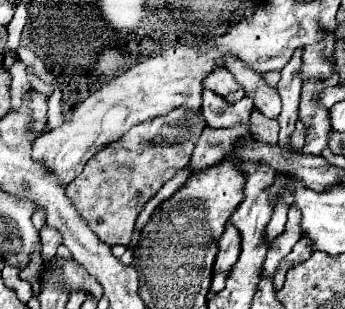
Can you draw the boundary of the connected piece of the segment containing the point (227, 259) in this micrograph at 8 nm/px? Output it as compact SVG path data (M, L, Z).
M228 223L224 237L220 237L220 257L216 257L216 273L232 269L240 255L240 233L238 229Z

